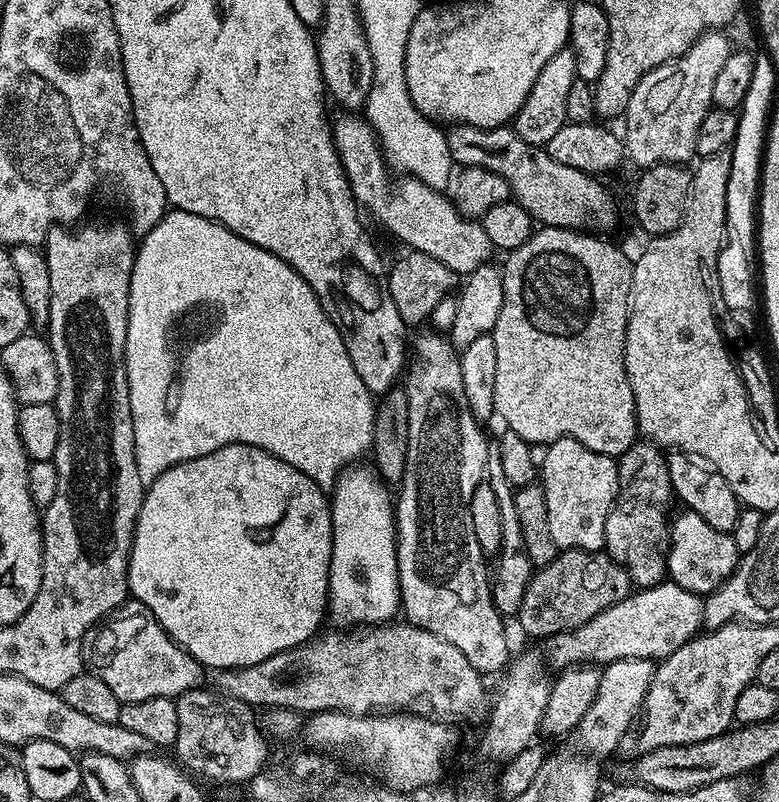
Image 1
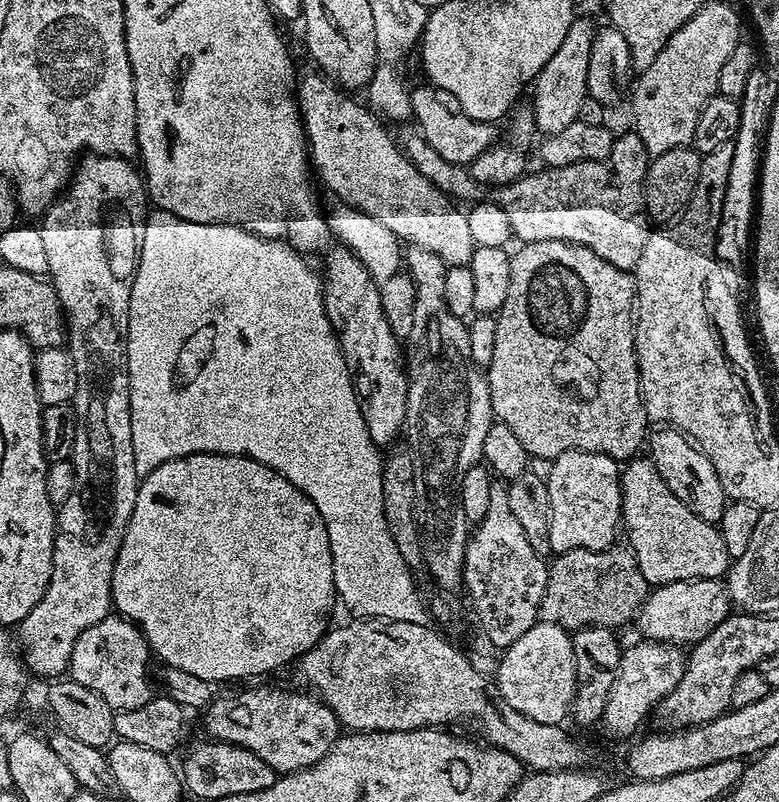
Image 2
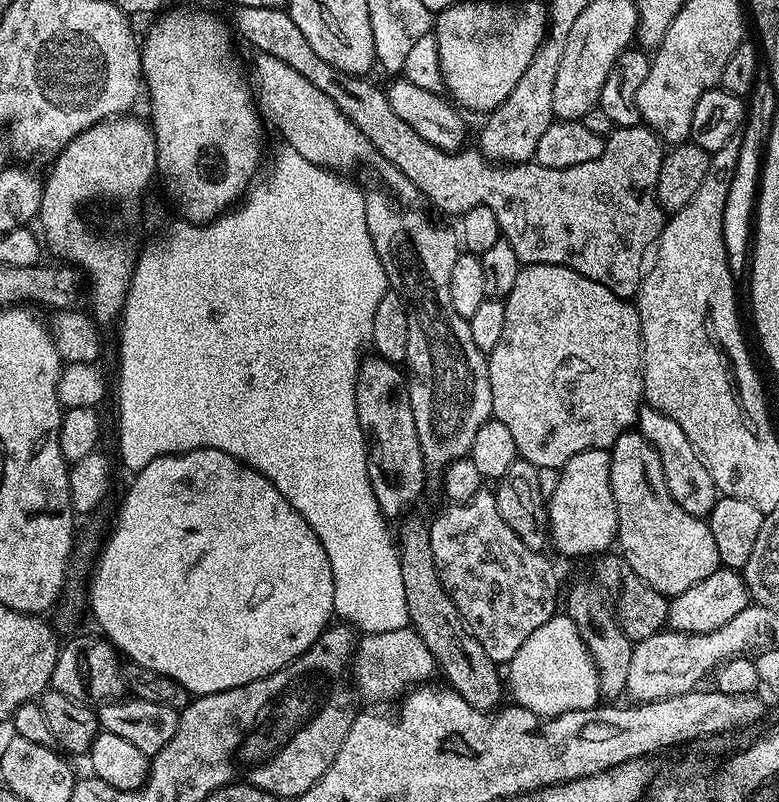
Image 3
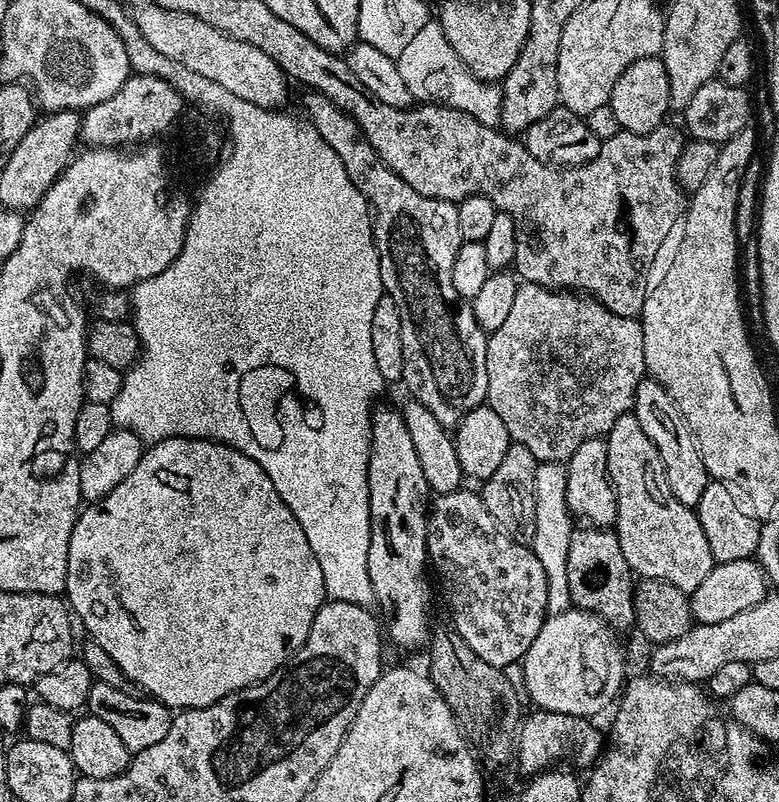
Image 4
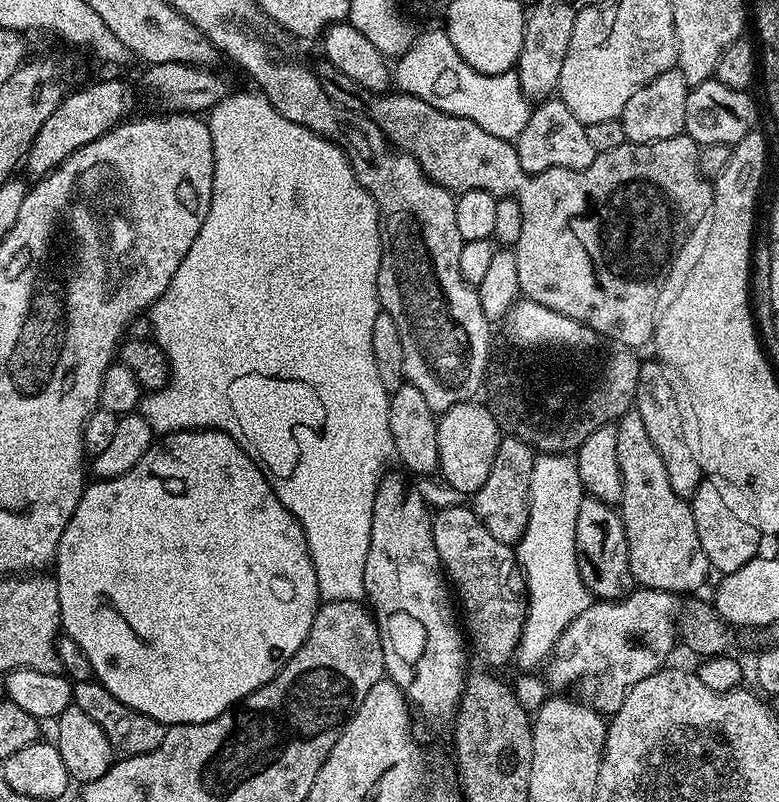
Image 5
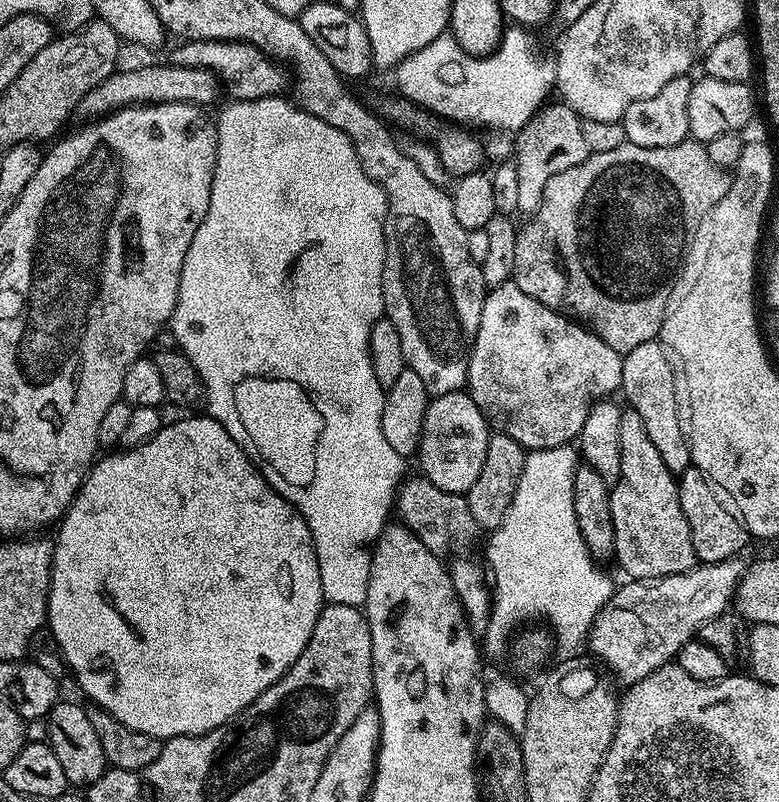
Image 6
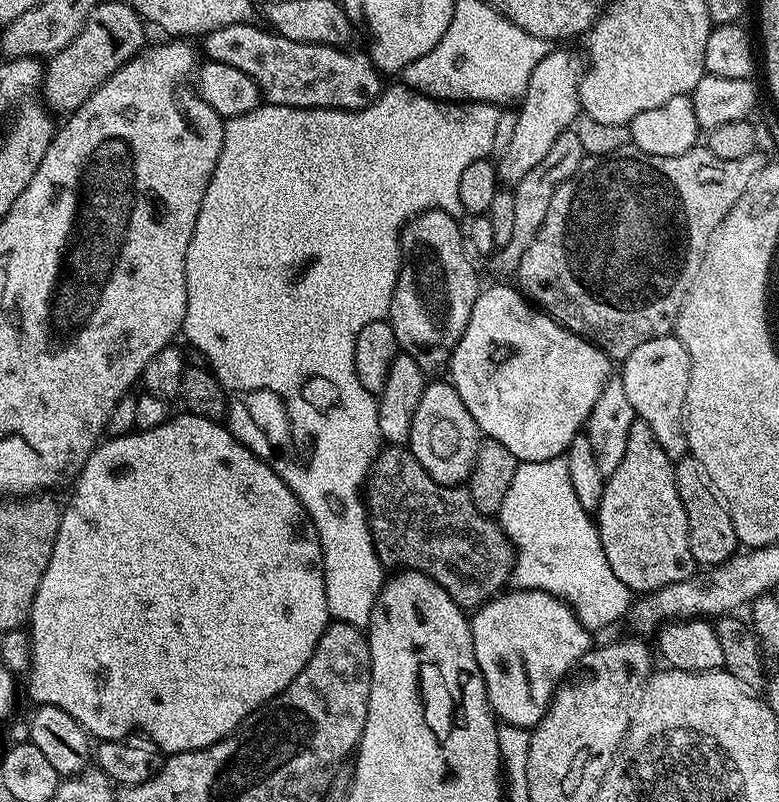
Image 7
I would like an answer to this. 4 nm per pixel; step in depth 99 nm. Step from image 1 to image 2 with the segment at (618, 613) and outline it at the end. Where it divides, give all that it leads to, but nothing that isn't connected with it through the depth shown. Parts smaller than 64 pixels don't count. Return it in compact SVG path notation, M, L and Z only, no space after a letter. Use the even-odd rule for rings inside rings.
M679 580L653 587L638 613L639 635L646 640L658 640L661 644L691 646L706 638L710 630L717 628L730 615L730 597L727 587L720 580Z

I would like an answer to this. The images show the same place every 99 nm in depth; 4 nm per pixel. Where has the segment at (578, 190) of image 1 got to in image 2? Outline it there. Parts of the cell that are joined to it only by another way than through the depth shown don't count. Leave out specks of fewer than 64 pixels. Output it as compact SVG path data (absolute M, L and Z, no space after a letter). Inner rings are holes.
M431 86L424 88L413 87L412 94L412 120L420 127L424 140L448 164L472 165L486 149L492 147L501 139L500 132L495 123L486 120L471 120L466 113L457 110L447 99L438 95L437 89Z

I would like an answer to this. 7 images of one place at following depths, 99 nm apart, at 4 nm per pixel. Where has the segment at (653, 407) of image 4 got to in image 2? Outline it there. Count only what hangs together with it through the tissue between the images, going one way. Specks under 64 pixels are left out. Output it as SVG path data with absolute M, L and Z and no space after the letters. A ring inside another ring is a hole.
M660 426L647 437L646 456L658 470L658 474L670 486L670 490L698 518L719 525L724 508L730 502L722 490L722 482L718 482L718 474L714 470L712 460L683 432L671 426Z

